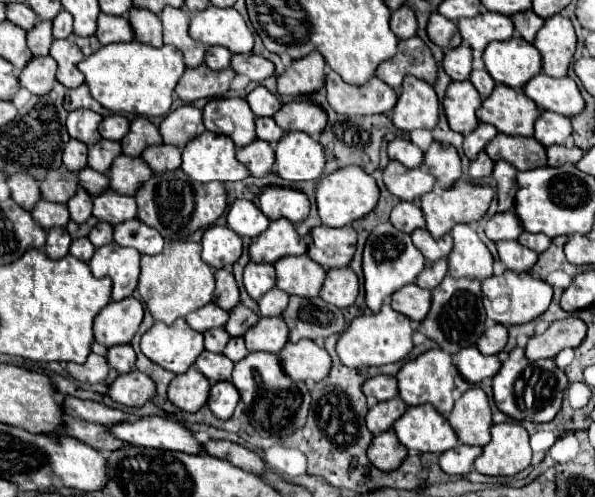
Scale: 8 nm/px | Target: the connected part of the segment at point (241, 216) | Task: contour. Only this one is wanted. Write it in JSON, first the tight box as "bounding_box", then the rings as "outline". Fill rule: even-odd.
{"bounding_box":[228,199,270,239],"outline":[[[248,199],[234,201],[228,211],[228,227],[236,231],[240,237],[254,239],[268,225],[270,225],[270,219],[266,219],[266,215],[262,215],[262,211]]]}

